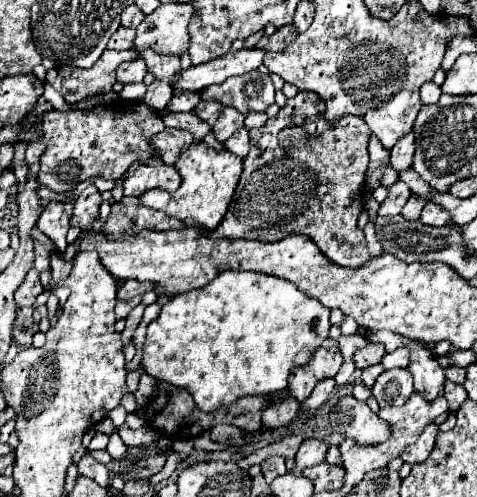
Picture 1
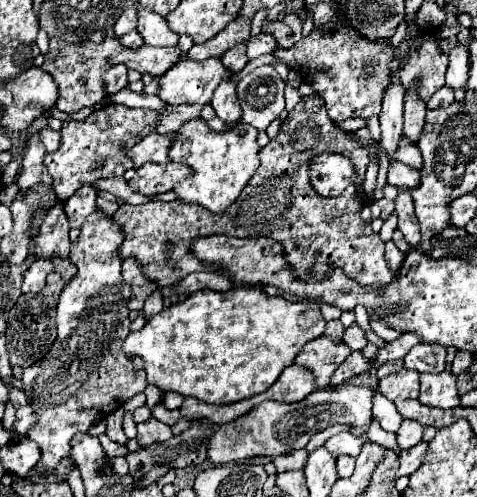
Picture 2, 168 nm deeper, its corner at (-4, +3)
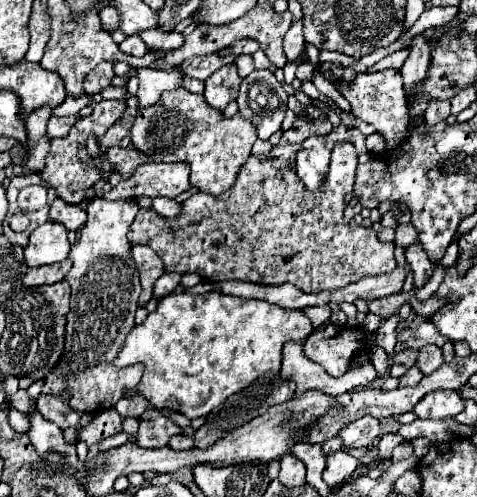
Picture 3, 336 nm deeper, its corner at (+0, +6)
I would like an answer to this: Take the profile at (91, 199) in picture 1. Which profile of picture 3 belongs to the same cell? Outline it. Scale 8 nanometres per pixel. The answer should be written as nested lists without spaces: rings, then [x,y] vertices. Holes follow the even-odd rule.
[[[56,198],[50,206],[48,220],[56,222],[56,224],[62,224],[66,230],[80,230],[84,220],[86,220],[86,212],[80,206],[64,204],[64,200]]]

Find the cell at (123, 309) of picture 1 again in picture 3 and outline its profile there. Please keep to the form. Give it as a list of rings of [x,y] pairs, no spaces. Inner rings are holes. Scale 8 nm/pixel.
[[[134,246],[132,248],[132,258],[136,262],[136,268],[140,272],[140,282],[142,282],[142,294],[140,294],[140,300],[138,300],[138,306],[146,306],[154,292],[154,282],[164,274],[164,266],[162,266],[162,260],[148,248],[148,246]]]

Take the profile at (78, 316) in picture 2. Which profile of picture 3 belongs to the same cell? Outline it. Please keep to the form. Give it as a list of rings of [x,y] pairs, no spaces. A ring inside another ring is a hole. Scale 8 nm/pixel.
[[[94,198],[88,202],[88,220],[86,224],[76,232],[78,238],[72,244],[70,250],[70,260],[72,260],[72,270],[68,272],[66,280],[72,288],[70,296],[70,312],[68,312],[68,322],[66,322],[66,342],[64,342],[64,354],[60,358],[60,364],[46,376],[42,392],[50,394],[62,394],[70,392],[70,408],[78,412],[102,412],[108,408],[114,408],[116,402],[122,398],[124,388],[134,388],[138,386],[144,366],[128,366],[124,370],[114,366],[114,358],[120,352],[128,332],[134,328],[134,312],[138,308],[138,296],[140,296],[140,278],[138,270],[134,266],[134,260],[130,258],[130,248],[128,244],[128,228],[132,220],[136,218],[136,212],[140,210],[138,202],[134,198],[122,198],[122,200],[104,200],[104,198]]]

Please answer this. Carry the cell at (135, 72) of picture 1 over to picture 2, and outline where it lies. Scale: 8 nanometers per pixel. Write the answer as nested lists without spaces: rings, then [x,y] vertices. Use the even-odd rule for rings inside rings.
[[[122,63],[110,67],[104,75],[104,83],[106,83],[106,91],[108,95],[118,93],[120,89],[124,89],[128,85],[128,67],[124,67]]]

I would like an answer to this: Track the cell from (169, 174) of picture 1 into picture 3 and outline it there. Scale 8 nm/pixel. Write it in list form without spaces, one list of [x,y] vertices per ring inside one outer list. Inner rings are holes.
[[[184,162],[144,164],[138,166],[136,174],[132,174],[128,180],[122,180],[110,192],[106,192],[104,198],[108,200],[120,200],[132,196],[178,198],[182,192],[190,190],[188,176],[190,168]]]

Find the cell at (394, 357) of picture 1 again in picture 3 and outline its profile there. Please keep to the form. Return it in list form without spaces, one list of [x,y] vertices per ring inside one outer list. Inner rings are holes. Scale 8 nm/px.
[[[426,346],[420,348],[420,358],[418,358],[418,368],[424,374],[432,374],[436,368],[440,368],[444,364],[442,360],[442,350],[436,346]]]

